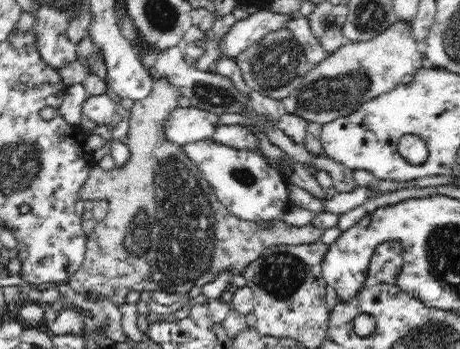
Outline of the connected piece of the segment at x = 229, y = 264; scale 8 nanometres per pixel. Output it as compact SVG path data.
M161 76L159 79L153 79L151 92L141 100L135 101L133 108L130 110L128 117L128 142L127 149L129 149L129 158L127 162L123 163L123 166L115 164L115 166L110 170L102 170L99 165L96 164L89 172L89 177L83 187L80 190L80 198L83 200L106 200L108 204L108 213L103 220L100 220L91 234L86 237L86 257L83 264L75 271L75 274L67 283L73 290L76 290L79 294L85 295L87 292L96 292L98 296L111 301L113 304L119 305L125 302L125 296L135 290L135 292L141 292L142 290L148 290L150 293L159 290L161 292L179 292L181 296L186 295L193 286L203 286L207 282L212 281L218 272L221 270L230 270L236 275L241 275L243 268L245 268L249 262L253 262L262 253L262 250L269 248L269 246L277 244L289 244L291 246L297 246L299 243L309 243L319 241L319 236L323 229L317 229L311 224L304 226L290 226L285 223L285 221L277 221L272 227L268 229L263 229L259 225L255 225L255 221L241 220L237 218L234 214L228 211L228 208L216 198L214 190L210 187L209 182L205 180L202 173L197 168L197 165L187 156L187 153L182 149L182 147L177 146L166 138L164 124L166 118L169 116L171 111L178 109L179 103L178 99L181 97L180 90L168 82L166 76Z

